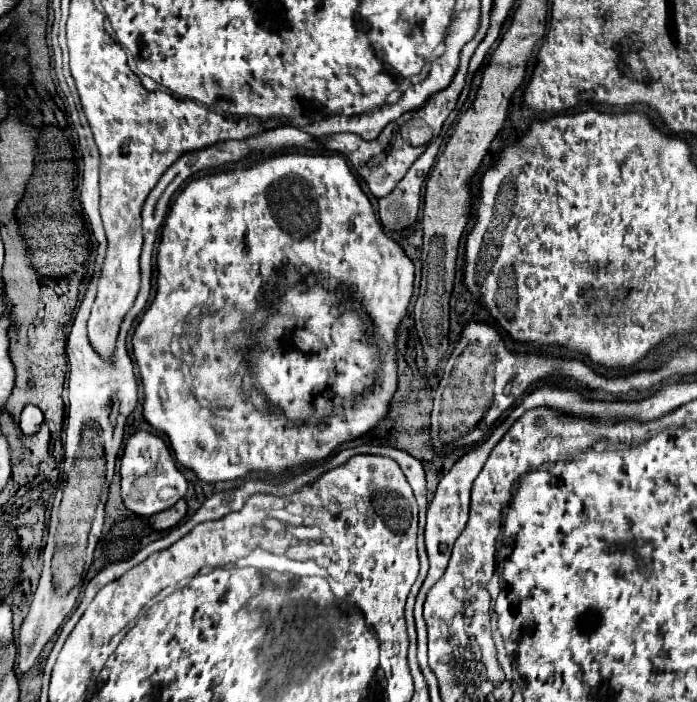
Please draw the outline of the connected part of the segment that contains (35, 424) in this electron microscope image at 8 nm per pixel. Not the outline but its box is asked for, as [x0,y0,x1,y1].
[21,404,43,436]

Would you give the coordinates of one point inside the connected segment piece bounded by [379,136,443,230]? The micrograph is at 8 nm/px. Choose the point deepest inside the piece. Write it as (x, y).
(398, 210)

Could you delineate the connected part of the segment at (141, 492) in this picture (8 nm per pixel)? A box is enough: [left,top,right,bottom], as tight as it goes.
[119,430,187,516]

